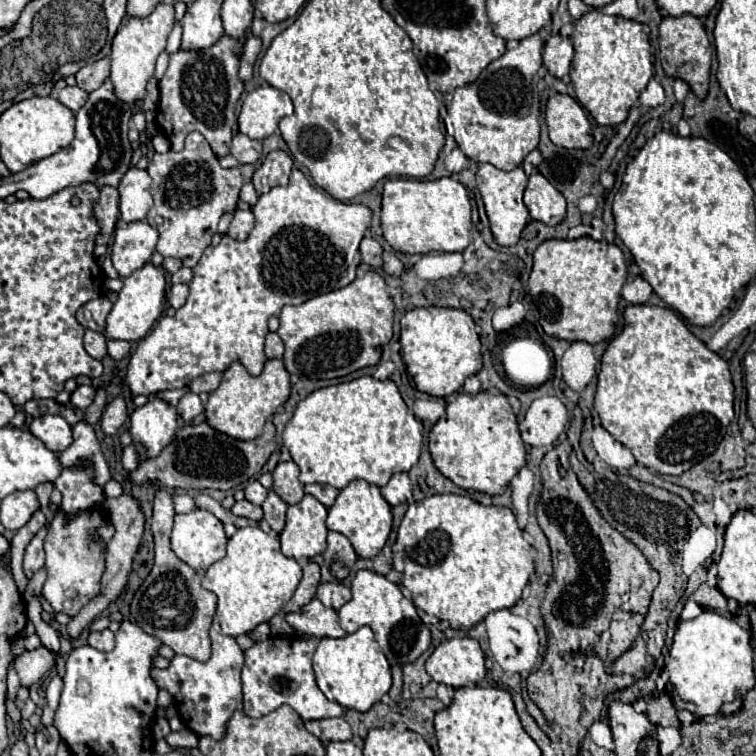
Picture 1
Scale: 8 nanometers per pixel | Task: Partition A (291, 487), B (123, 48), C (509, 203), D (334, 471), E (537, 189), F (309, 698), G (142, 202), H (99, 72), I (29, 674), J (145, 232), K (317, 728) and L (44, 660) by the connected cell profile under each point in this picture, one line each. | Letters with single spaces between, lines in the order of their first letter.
A
B
C
D
E
F
G
H
I L
J
K

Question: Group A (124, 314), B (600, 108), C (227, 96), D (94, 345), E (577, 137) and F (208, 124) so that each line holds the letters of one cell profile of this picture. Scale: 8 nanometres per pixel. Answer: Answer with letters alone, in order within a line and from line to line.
A
B
C F
D
E

